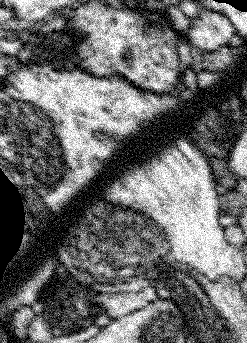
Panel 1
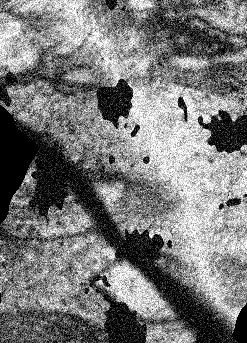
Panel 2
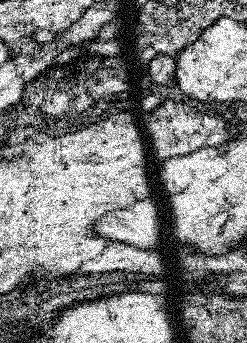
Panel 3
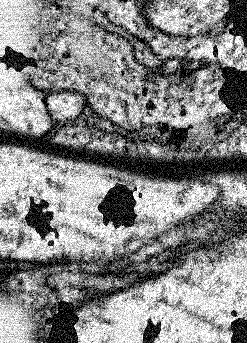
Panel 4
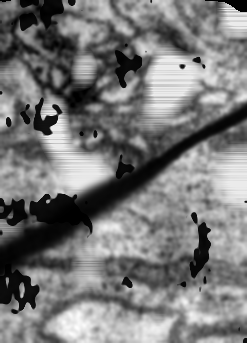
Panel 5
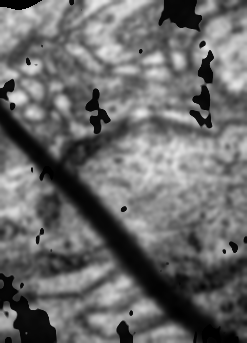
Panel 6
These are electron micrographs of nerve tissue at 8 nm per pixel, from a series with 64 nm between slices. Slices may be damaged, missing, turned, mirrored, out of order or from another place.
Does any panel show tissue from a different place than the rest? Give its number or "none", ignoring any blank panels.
1

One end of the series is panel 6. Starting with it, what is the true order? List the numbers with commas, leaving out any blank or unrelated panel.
6, 5, 2, 3, 4

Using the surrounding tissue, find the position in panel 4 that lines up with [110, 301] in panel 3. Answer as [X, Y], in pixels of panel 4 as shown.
[195, 277]

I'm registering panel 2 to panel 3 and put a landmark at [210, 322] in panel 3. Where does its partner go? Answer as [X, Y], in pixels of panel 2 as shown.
[59, 261]

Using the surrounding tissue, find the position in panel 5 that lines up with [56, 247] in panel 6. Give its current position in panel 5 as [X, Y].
[178, 247]

